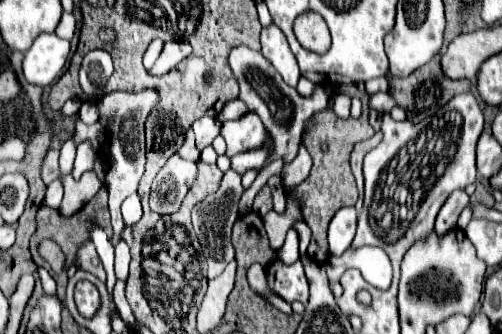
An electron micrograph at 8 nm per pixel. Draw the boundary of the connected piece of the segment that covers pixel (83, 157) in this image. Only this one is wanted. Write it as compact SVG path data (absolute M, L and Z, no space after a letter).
M85 141L83 150L76 151L74 170L72 170L74 178L80 178L80 176L82 176L82 172L92 170L94 168L96 156L95 151L92 149L92 144L89 141Z

